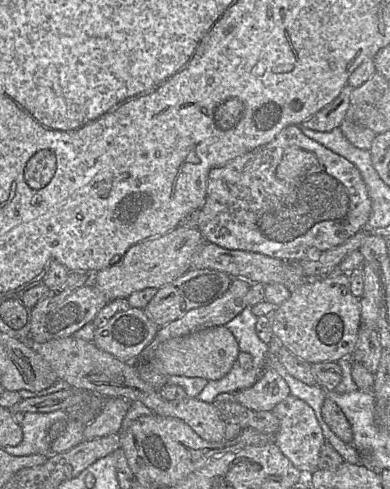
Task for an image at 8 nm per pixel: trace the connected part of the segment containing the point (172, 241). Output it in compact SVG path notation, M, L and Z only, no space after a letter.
M179 225L162 236L132 245L117 263L96 272L91 283L108 300L127 299L133 292L145 288L159 289L191 269L192 257L205 241L198 228L186 228Z

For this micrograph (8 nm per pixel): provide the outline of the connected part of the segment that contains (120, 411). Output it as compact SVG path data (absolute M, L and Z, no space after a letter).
M119 397L107 398L102 410L90 422L83 433L84 440L120 433L122 421L130 407L130 402Z

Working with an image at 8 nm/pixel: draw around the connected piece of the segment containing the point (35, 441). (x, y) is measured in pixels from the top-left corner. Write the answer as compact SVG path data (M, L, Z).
M65 410L49 413L24 413L21 423L23 438L17 446L4 447L3 450L17 457L40 454L50 456L52 442L49 439L49 429L58 420L66 420Z

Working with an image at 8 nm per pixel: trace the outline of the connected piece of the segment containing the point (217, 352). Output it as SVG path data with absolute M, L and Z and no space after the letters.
M225 325L197 331L161 343L146 360L153 369L166 376L201 377L206 380L223 378L237 361L240 353L238 342Z

